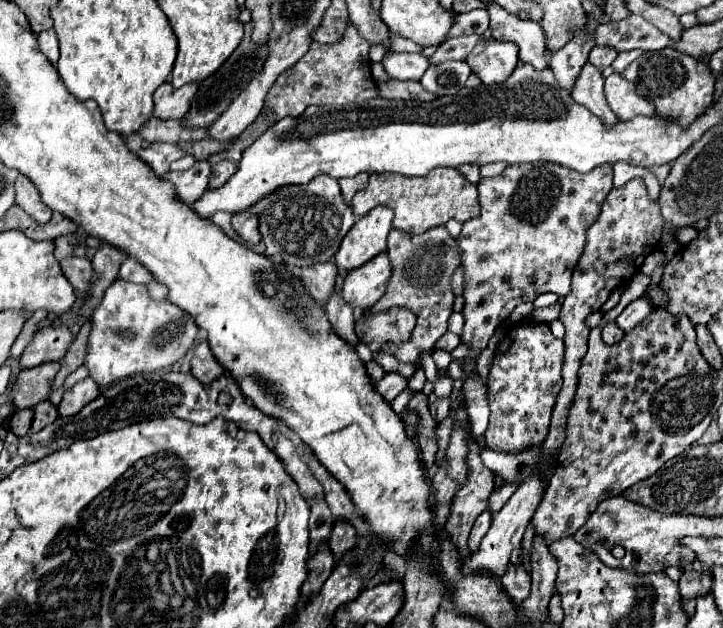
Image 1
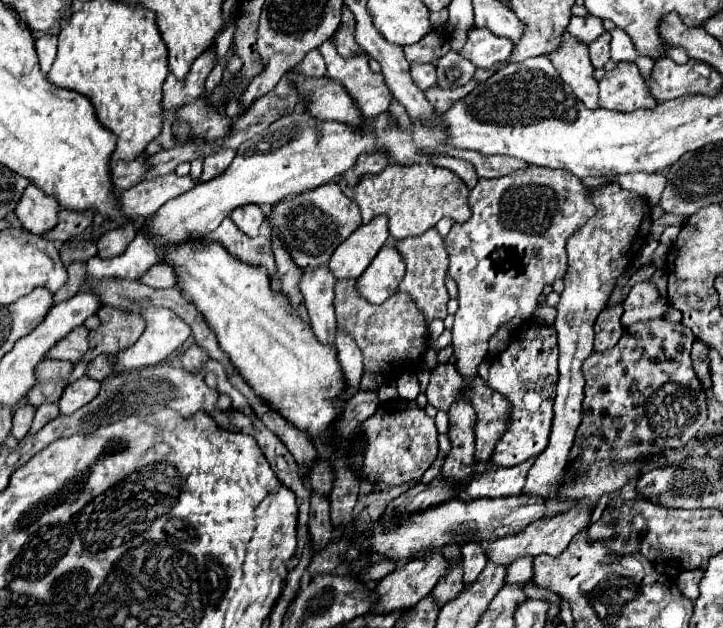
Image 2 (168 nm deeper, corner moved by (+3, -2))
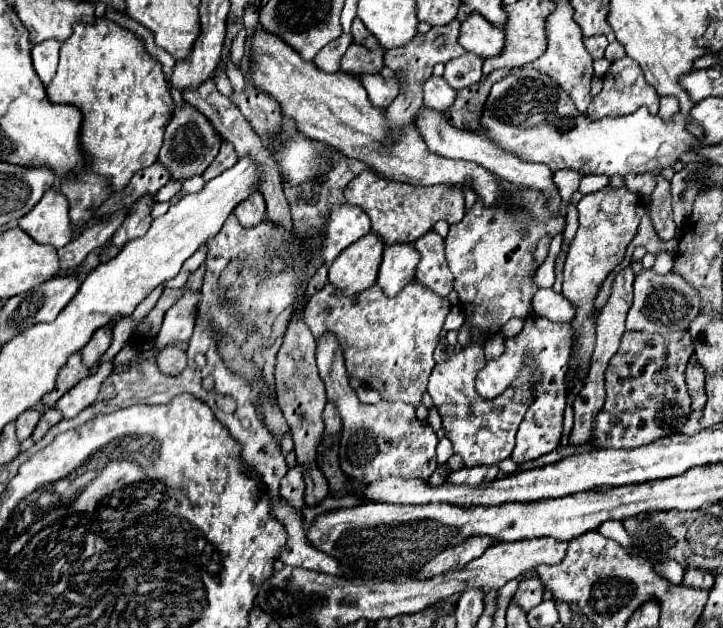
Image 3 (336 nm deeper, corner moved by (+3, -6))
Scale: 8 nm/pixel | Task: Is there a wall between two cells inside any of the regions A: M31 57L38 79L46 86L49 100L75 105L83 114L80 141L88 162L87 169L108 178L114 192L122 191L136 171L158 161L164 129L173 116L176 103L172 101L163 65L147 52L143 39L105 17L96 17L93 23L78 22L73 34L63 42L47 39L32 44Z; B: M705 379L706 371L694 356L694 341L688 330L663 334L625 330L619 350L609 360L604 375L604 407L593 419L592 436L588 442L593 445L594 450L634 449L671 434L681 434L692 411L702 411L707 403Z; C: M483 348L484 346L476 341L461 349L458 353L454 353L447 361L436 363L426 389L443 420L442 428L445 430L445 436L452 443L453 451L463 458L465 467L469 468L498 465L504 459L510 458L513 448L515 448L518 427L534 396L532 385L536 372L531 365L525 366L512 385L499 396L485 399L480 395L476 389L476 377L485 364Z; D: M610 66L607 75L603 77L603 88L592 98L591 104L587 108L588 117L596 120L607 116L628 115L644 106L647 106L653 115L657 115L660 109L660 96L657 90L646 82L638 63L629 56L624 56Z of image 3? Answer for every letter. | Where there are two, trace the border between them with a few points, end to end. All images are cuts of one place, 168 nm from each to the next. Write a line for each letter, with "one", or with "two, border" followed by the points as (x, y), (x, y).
A: two, border (62, 42), (59, 47), (56, 70), (46, 86)
B: two, border (693, 356), (688, 360), (684, 370), (685, 385), (693, 410)
C: one
D: one

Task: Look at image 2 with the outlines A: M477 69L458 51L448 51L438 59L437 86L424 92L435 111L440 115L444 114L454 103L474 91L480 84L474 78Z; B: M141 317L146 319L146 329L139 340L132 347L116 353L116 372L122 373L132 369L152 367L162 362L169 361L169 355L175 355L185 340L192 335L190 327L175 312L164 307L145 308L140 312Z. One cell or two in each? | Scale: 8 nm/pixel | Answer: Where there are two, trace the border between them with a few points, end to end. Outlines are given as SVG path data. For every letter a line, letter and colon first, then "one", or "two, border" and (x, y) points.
A: two, border (473, 78), (461, 86), (450, 88), (437, 86)
B: one

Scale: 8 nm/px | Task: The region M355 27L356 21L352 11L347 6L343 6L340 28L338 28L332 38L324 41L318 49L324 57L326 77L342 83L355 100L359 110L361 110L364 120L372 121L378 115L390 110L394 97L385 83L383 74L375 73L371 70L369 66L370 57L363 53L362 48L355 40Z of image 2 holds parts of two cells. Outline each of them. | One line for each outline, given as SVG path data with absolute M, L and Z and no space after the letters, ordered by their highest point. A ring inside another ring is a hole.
M347 6L342 7L340 28L335 32L334 46L341 57L352 58L363 53L362 48L355 40L356 21L352 11Z
M329 38L318 47L321 55L324 57L326 64L326 77L339 81L347 88L347 92L355 100L357 107L361 110L364 120L372 121L372 119L386 113L390 110L390 105L394 100L393 94L387 87L383 74L375 73L369 66L370 57L362 53L360 56L345 58L341 57L334 46L334 38Z

